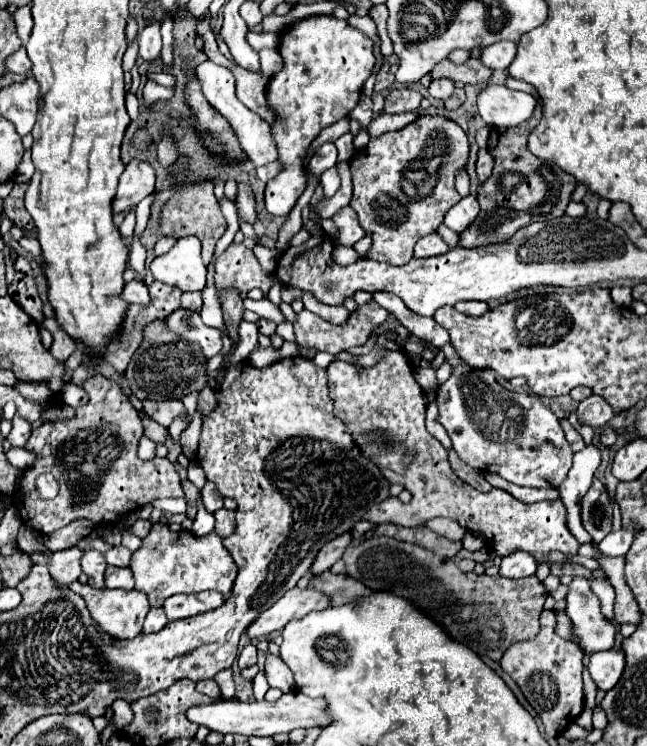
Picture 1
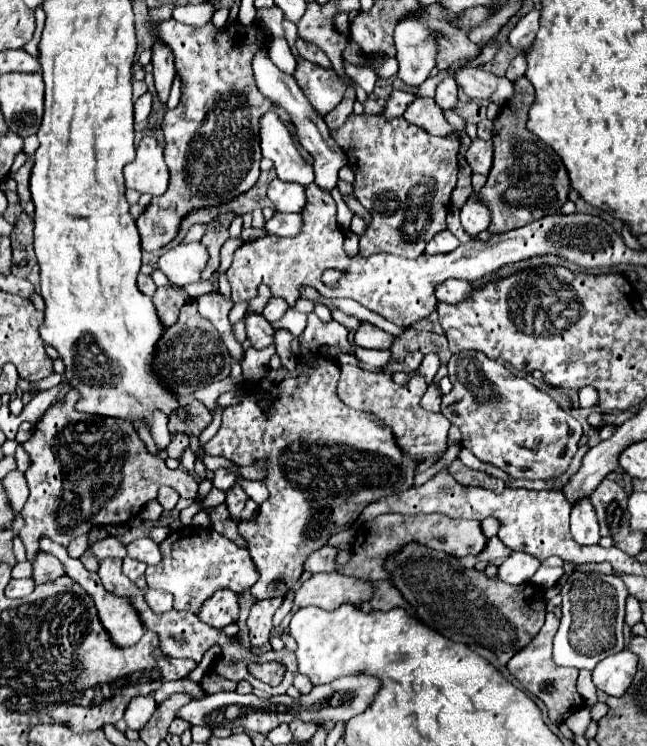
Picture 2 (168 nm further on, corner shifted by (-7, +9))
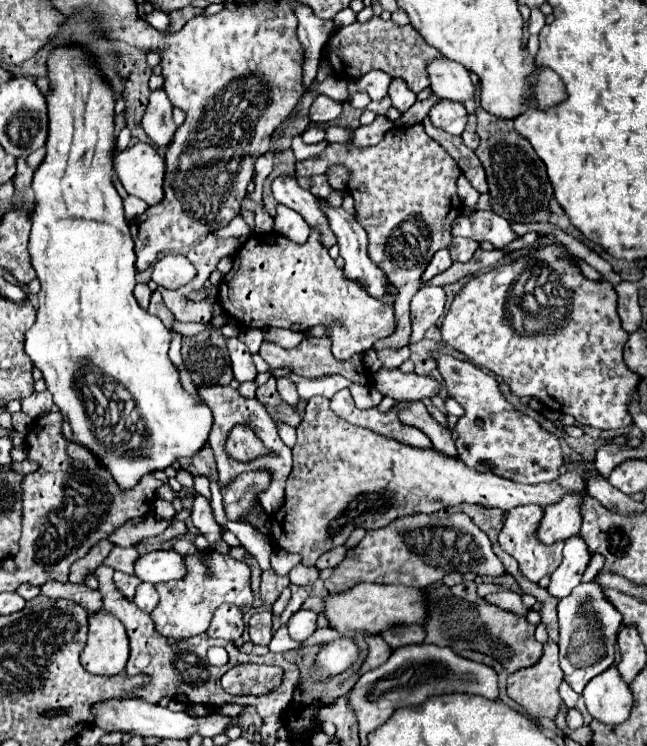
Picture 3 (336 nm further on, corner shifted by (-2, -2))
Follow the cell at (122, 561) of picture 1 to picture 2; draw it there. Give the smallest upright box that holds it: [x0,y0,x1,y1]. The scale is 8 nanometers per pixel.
[127,539,161,565]

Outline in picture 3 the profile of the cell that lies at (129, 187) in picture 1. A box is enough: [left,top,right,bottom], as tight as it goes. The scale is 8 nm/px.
[114,142,164,206]

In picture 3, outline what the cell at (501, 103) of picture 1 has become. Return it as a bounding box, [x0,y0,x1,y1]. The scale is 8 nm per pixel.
[428,60,474,102]

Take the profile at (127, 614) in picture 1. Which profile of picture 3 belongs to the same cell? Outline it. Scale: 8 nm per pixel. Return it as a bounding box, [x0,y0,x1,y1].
[80,610,128,676]

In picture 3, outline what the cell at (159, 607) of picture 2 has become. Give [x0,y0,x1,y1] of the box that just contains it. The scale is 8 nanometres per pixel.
[134,584,160,612]

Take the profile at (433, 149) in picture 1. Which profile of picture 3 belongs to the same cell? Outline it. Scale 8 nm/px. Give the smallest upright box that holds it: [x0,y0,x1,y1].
[296,124,462,350]

